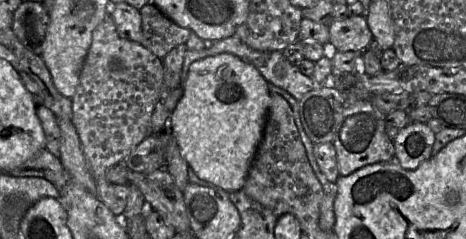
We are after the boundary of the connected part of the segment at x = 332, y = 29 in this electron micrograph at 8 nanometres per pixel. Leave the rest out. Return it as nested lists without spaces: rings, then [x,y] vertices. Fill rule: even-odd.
[[[349,16],[344,20],[333,19],[329,24],[330,39],[327,49],[331,51],[353,51],[360,54],[367,50],[373,40],[365,16]]]

